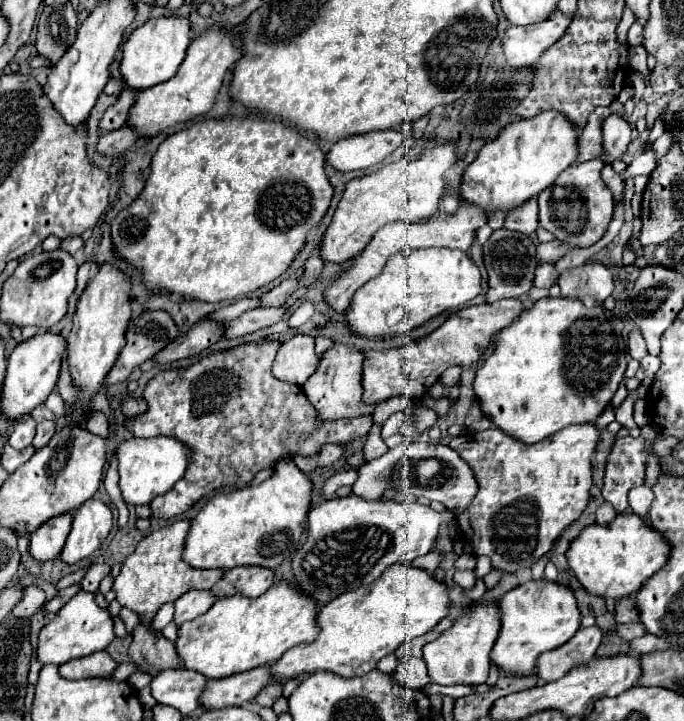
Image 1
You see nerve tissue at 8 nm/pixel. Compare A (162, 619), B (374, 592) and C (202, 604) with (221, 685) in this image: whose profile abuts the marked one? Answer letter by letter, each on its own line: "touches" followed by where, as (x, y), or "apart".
A: apart
B: touches (271, 673)
C: apart

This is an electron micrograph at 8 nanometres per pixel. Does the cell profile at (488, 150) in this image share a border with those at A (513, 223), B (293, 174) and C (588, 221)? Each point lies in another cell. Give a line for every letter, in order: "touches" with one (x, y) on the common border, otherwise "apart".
A: touches (522, 203)
B: apart
C: touches (555, 178)

